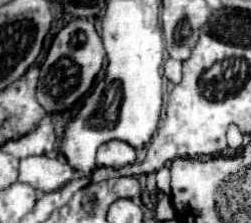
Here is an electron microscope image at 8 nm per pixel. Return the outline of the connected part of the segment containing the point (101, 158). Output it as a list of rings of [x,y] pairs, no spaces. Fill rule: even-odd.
[[[110,140],[98,148],[98,166],[126,166],[136,160],[136,150],[122,140]]]

